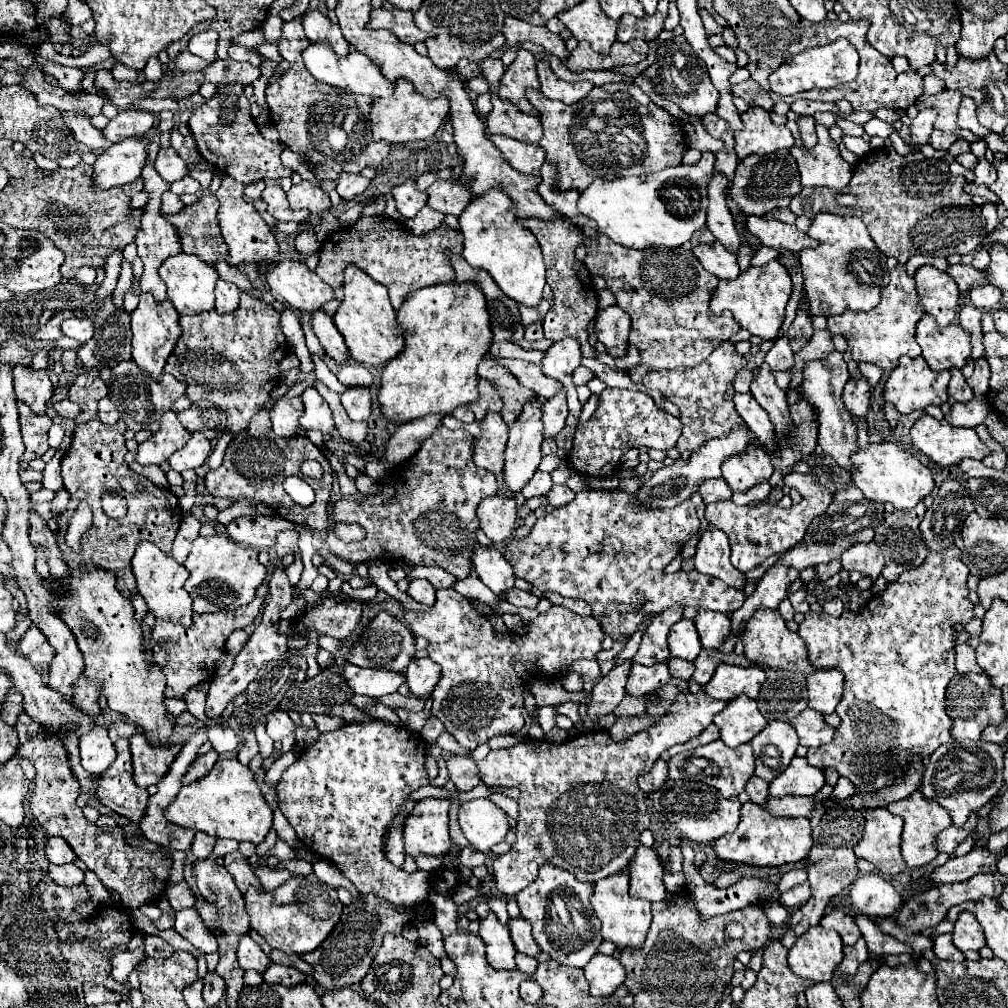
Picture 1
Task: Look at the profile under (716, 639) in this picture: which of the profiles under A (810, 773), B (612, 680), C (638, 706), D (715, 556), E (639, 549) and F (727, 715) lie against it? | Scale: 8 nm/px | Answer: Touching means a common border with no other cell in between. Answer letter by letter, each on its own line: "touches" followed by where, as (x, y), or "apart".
A: apart
B: apart
C: apart
D: apart
E: touches (714, 610)
F: apart

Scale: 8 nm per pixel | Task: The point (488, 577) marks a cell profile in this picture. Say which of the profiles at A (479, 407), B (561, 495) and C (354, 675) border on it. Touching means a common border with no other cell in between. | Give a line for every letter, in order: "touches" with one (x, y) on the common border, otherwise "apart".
A: apart
B: apart
C: apart

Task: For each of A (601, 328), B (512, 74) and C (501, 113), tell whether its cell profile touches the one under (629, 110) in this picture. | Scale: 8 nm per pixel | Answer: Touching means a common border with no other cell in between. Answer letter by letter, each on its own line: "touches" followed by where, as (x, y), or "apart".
A: apart
B: touches (529, 100)
C: touches (542, 128)

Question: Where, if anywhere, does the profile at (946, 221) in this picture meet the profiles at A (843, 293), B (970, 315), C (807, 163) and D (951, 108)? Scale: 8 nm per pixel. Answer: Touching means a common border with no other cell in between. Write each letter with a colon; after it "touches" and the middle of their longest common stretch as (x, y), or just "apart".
A: touches (871, 236)
B: apart
C: touches (849, 180)
D: apart

